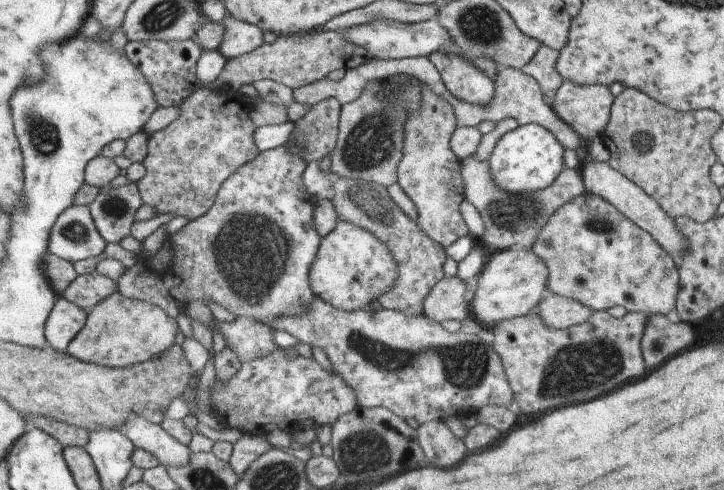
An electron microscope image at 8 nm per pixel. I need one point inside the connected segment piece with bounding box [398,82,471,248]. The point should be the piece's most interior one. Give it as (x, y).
(430, 172)

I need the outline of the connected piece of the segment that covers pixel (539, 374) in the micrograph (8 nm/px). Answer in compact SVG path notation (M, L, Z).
M533 311L495 325L493 346L513 388L514 408L533 416L551 408L599 398L633 378L643 378L647 368L642 338L649 317L631 311L618 319L609 312L595 311L583 324L552 329Z

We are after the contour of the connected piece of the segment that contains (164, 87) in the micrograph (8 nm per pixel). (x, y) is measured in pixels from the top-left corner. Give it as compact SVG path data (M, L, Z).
M157 39L129 41L124 50L131 62L146 74L160 106L181 105L196 90L203 88L203 84L197 78L197 62L204 52L194 39L169 42Z

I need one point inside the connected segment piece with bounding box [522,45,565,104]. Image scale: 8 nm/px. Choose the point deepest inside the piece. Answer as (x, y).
(543, 66)

